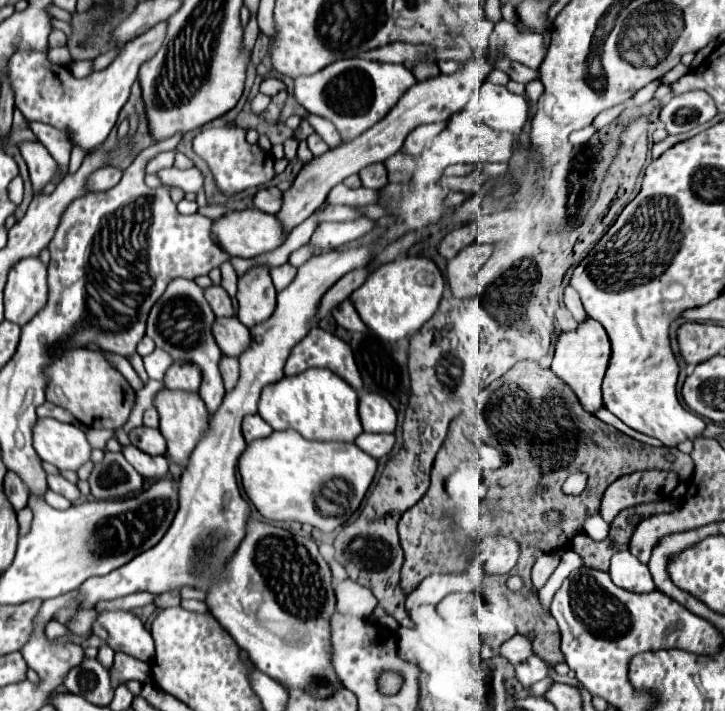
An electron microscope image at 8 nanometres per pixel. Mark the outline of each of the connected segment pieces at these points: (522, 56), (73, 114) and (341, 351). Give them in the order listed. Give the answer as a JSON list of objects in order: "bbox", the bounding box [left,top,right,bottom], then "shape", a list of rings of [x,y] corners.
[{"bbox":[488,19,546,69],"shape":[[[500,19],[494,27],[494,33],[488,41],[490,49],[504,49],[506,57],[524,63],[532,69],[538,69],[546,55],[544,35],[532,35],[532,33],[516,33],[516,27],[504,19]]]},{"bbox":[6,21,166,151],"shape":[[[166,21],[154,25],[144,35],[124,43],[116,59],[98,73],[90,73],[84,79],[76,79],[68,73],[68,85],[62,83],[60,77],[54,73],[68,69],[52,65],[46,57],[46,51],[16,51],[6,67],[6,79],[14,91],[14,103],[26,119],[42,121],[56,129],[62,129],[72,139],[76,139],[76,145],[80,145],[84,151],[90,151],[92,147],[100,145],[116,125],[118,113],[128,101],[130,89],[138,77],[140,67],[146,63],[146,59],[152,59],[156,51],[162,47],[164,31]]]},{"bbox":[284,327,362,389],"shape":[[[313,327],[309,333],[294,346],[294,353],[284,365],[284,375],[298,375],[308,367],[324,367],[340,375],[352,389],[362,389],[362,377],[358,373],[352,349],[348,343],[320,327]]]}]

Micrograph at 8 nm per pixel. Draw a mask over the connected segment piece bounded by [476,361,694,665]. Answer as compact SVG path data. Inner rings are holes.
M518 361L508 373L504 373L498 381L490 383L488 387L490 399L488 405L484 409L486 421L490 427L496 427L496 439L504 439L504 451L510 453L514 457L514 461L508 467L496 469L492 473L492 481L488 485L488 493L484 497L482 505L482 527L476 529L478 539L486 537L486 535L504 535L514 539L520 545L520 557L516 567L510 571L510 575L520 575L524 581L524 587L520 591L510 591L506 587L506 575L484 575L482 585L486 583L488 587L496 587L498 595L502 595L506 599L508 605L508 615L514 619L518 633L528 637L532 641L532 651L544 659L546 663L562 663L564 655L560 651L560 633L558 633L558 625L554 621L554 617L550 613L546 613L538 601L538 595L532 595L532 585L530 585L530 569L534 565L534 559L540 555L546 555L550 551L554 551L556 547L568 547L568 543L572 541L574 535L578 535L582 531L582 521L586 515L590 513L598 513L600 511L600 497L606 491L606 487L616 481L622 475L634 473L634 471L644 471L644 469L672 469L676 471L684 481L690 479L692 475L692 459L686 453L680 453L676 447L650 447L646 443L640 443L628 435L624 435L622 431L602 423L598 417L594 417L592 413L584 411L584 407L580 405L580 401L576 399L574 391L562 383L560 377L556 377L550 369L540 367L534 361ZM666 453L674 453L676 461L670 463L664 459ZM576 471L586 471L588 473L588 485L580 495L566 495L562 493L562 483L566 481L568 475L576 473ZM534 487L546 487L540 495L534 493ZM546 511L558 511L562 513L562 519L558 525L550 525L548 521L544 521L544 513Z

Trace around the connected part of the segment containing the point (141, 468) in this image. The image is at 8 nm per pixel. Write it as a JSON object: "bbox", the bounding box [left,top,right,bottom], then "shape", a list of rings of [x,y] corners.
{"bbox":[122,445,168,479],"shape":[[[122,445],[122,453],[128,463],[146,479],[162,479],[168,475],[168,461],[166,457],[152,457],[134,445]]]}

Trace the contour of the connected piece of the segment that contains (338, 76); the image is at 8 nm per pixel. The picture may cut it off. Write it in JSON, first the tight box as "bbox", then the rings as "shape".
{"bbox":[294,59,416,143],"shape":[[[340,59],[322,71],[294,79],[294,97],[308,113],[320,115],[336,125],[344,143],[378,123],[398,99],[416,83],[410,69],[396,63],[378,63],[364,59]]]}

